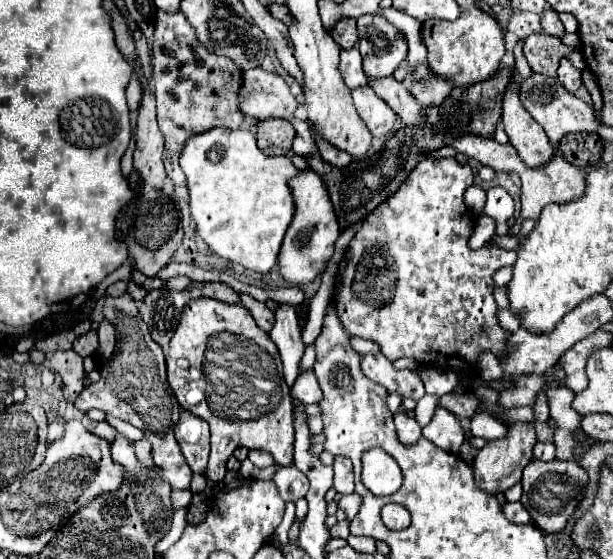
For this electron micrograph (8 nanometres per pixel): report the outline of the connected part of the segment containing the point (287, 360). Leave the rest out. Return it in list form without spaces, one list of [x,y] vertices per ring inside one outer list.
[[[287,304],[279,306],[279,310],[275,312],[275,326],[269,332],[269,336],[279,348],[279,354],[283,360],[285,382],[293,386],[299,376],[299,364],[301,364],[303,350],[305,350],[295,306],[287,306]]]

